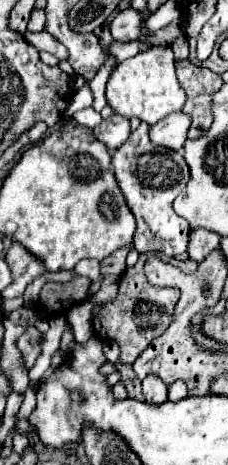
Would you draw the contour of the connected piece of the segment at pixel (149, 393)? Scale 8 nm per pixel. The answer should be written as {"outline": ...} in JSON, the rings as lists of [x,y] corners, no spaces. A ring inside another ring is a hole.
{"outline":[[[155,374],[145,376],[143,378],[143,396],[151,404],[167,402],[167,386],[165,386],[165,382],[159,380],[159,376],[155,376]]]}

